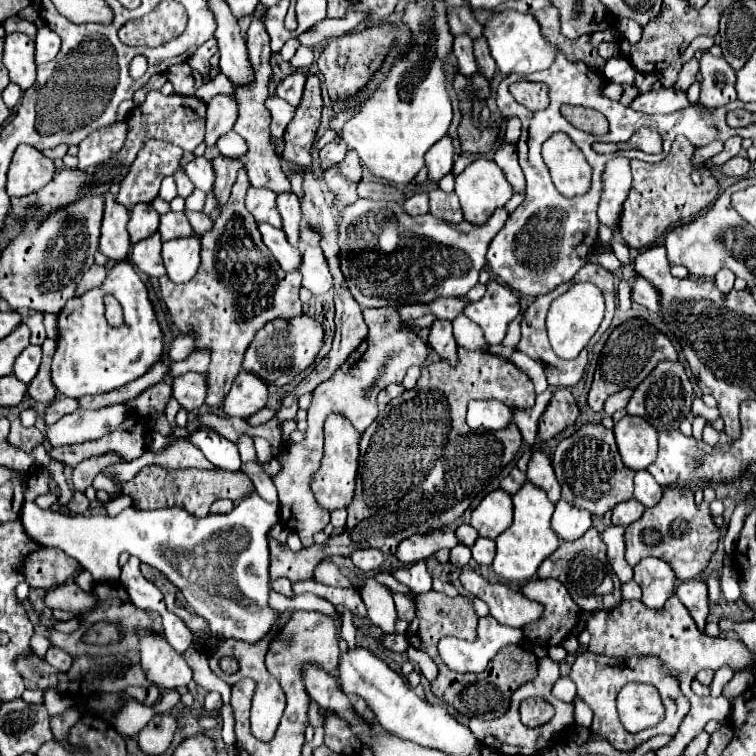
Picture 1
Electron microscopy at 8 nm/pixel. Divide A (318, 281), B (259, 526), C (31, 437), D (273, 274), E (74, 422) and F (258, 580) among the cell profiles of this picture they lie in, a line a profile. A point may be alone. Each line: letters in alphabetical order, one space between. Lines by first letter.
A
B F
C
D
E

